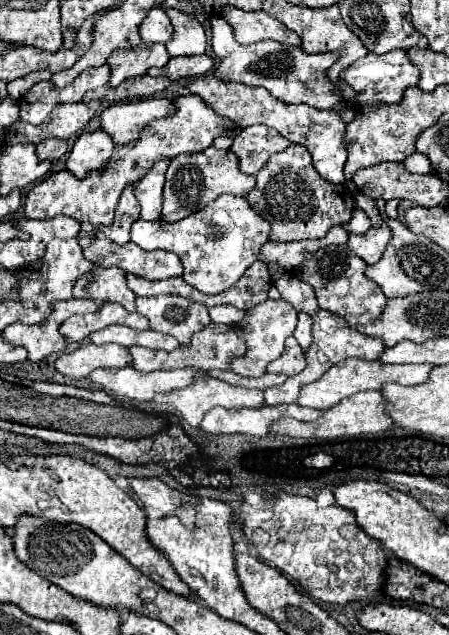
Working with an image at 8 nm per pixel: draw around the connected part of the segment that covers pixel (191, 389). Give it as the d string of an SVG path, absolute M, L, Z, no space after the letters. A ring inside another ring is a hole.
M195 374L195 382L191 382L191 386L181 388L181 390L173 390L169 394L159 394L153 398L153 404L169 404L175 406L175 410L181 412L181 416L191 424L191 426L199 426L205 412L215 408L215 406L223 406L223 408L239 408L239 406L249 406L249 408L259 408L263 406L263 390L247 390L247 388L239 388L227 382L221 382L217 378L205 376L205 374Z

